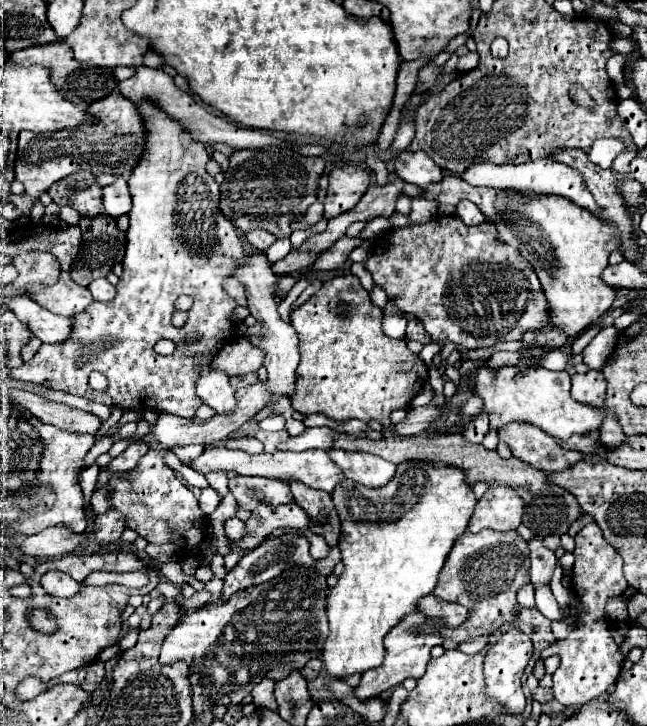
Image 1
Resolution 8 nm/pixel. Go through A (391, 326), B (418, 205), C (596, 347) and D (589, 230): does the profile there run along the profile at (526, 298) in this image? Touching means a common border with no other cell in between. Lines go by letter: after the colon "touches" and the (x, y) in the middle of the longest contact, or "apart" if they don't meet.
A: touches (394, 305)
B: touches (424, 222)
C: apart
D: touches (530, 266)

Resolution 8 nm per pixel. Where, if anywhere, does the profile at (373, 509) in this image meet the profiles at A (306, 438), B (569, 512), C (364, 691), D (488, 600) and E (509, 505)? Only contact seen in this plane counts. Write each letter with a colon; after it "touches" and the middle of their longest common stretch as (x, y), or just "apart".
A: apart
B: touches (443, 465)
C: touches (383, 642)
D: touches (446, 559)
E: touches (471, 515)

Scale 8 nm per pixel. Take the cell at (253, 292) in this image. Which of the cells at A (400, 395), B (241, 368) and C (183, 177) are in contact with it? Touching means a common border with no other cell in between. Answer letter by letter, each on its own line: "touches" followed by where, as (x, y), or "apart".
A: touches (299, 356)
B: touches (258, 349)
C: touches (242, 262)

